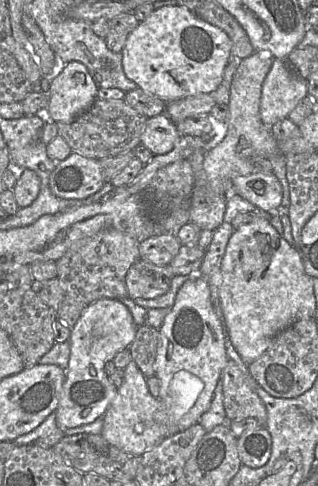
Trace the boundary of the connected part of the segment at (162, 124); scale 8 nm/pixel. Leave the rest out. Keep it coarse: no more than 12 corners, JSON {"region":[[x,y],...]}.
{"region":[[163,113],[147,119],[141,144],[153,155],[170,152],[180,137]]}

